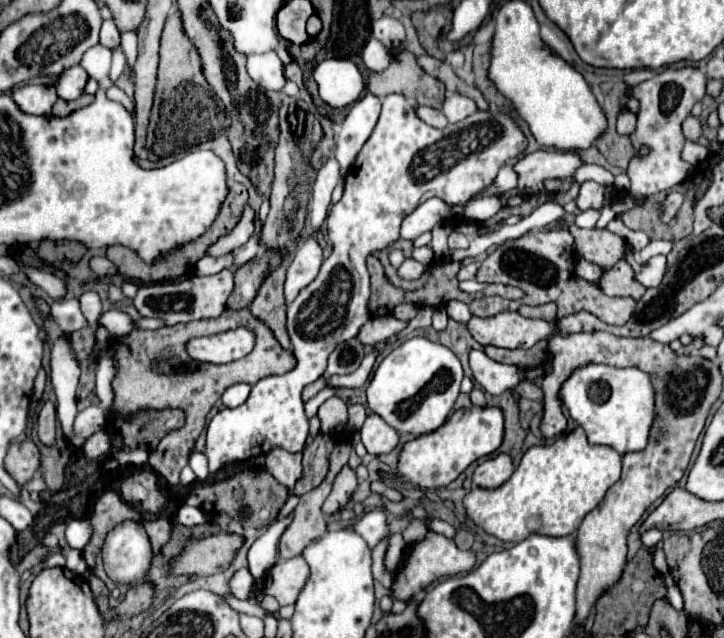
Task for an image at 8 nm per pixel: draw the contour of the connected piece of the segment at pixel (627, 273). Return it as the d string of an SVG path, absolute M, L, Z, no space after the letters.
M619 261L611 271L605 271L599 281L599 287L609 297L631 297L635 301L639 301L647 291L635 279L635 271L627 261Z

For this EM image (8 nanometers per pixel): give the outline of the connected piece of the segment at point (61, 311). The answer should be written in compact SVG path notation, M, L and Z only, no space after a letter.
M61 299L51 305L51 315L55 323L61 327L65 335L71 335L71 331L79 331L87 325L87 319L83 317L79 309L77 299Z

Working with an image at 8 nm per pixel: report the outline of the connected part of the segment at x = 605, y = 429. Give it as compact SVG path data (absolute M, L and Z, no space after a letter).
M581 367L563 383L559 397L569 409L569 415L587 431L593 445L613 447L621 455L647 447L651 423L655 423L655 387L651 375L639 371L639 367Z

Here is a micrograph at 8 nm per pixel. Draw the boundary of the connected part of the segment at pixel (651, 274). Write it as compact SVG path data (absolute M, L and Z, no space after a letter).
M657 255L651 257L645 265L641 275L637 277L645 287L659 287L659 283L663 281L663 275L667 271L667 257L665 255Z

